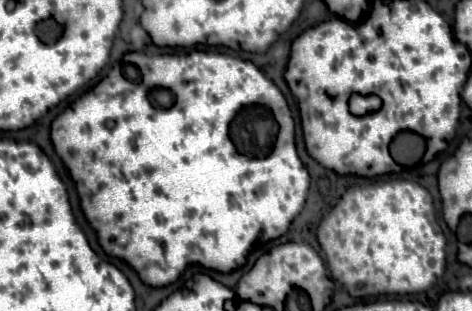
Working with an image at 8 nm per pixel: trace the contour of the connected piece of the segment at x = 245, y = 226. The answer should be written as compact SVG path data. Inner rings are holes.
M194 50L190 54L172 54L172 56L146 56L138 52L124 54L120 66L114 66L102 82L98 82L92 90L88 90L84 96L72 102L58 118L54 118L50 126L50 140L64 166L70 170L70 176L76 184L76 192L80 196L80 208L88 224L94 228L102 250L108 256L126 260L138 272L140 280L154 288L168 286L192 264L200 264L216 272L230 272L236 266L244 266L250 248L258 240L266 238L268 242L282 236L288 230L294 216L302 210L310 186L308 170L296 154L294 120L276 84L268 80L252 62L218 52Z

